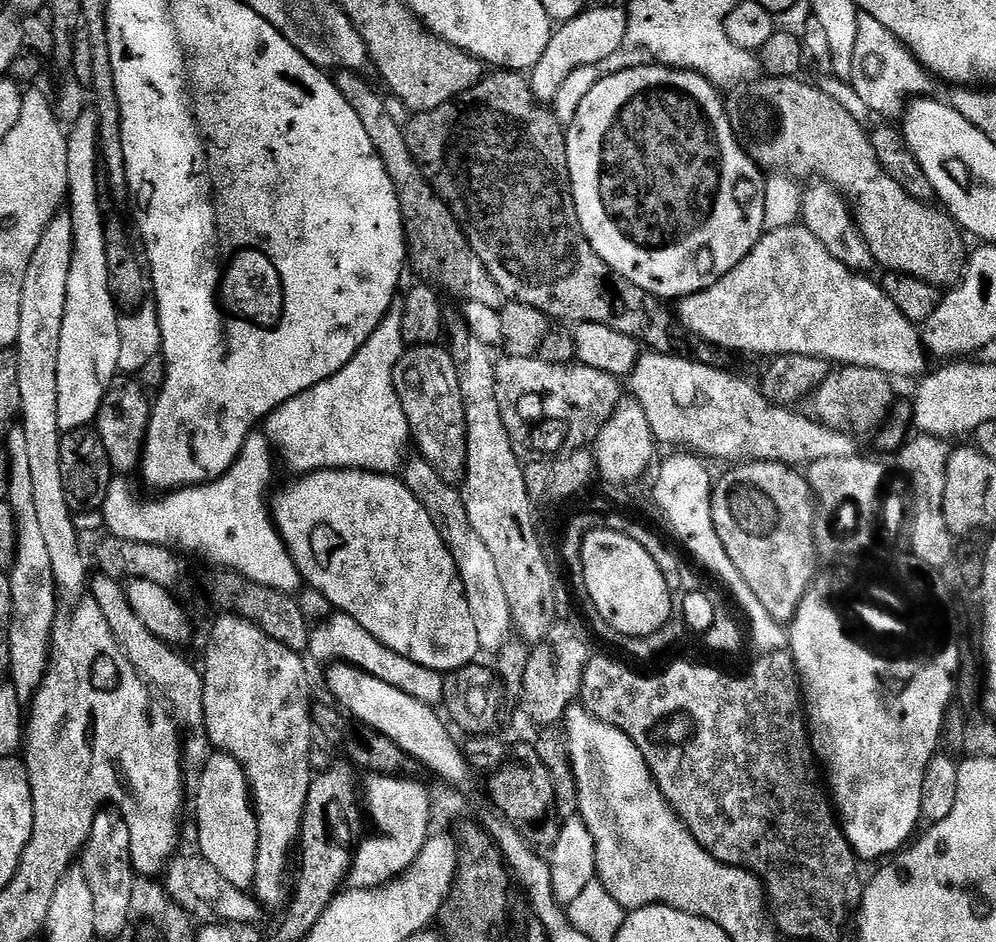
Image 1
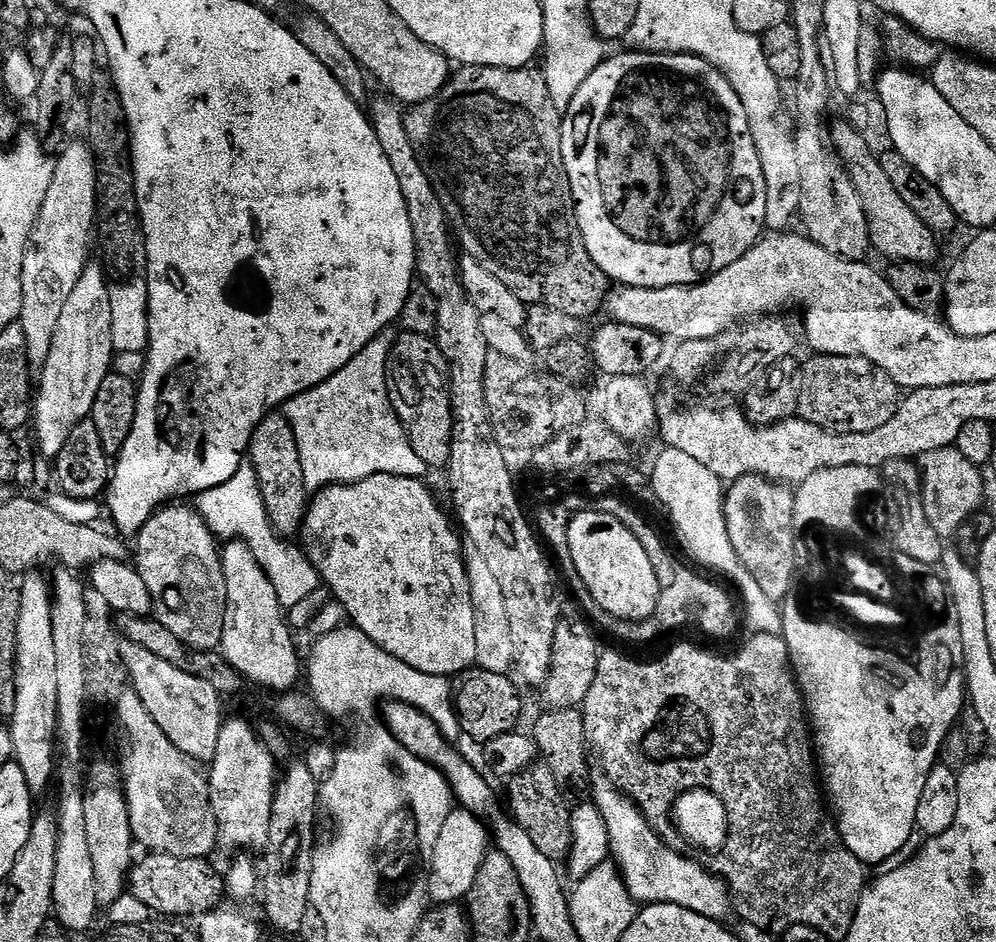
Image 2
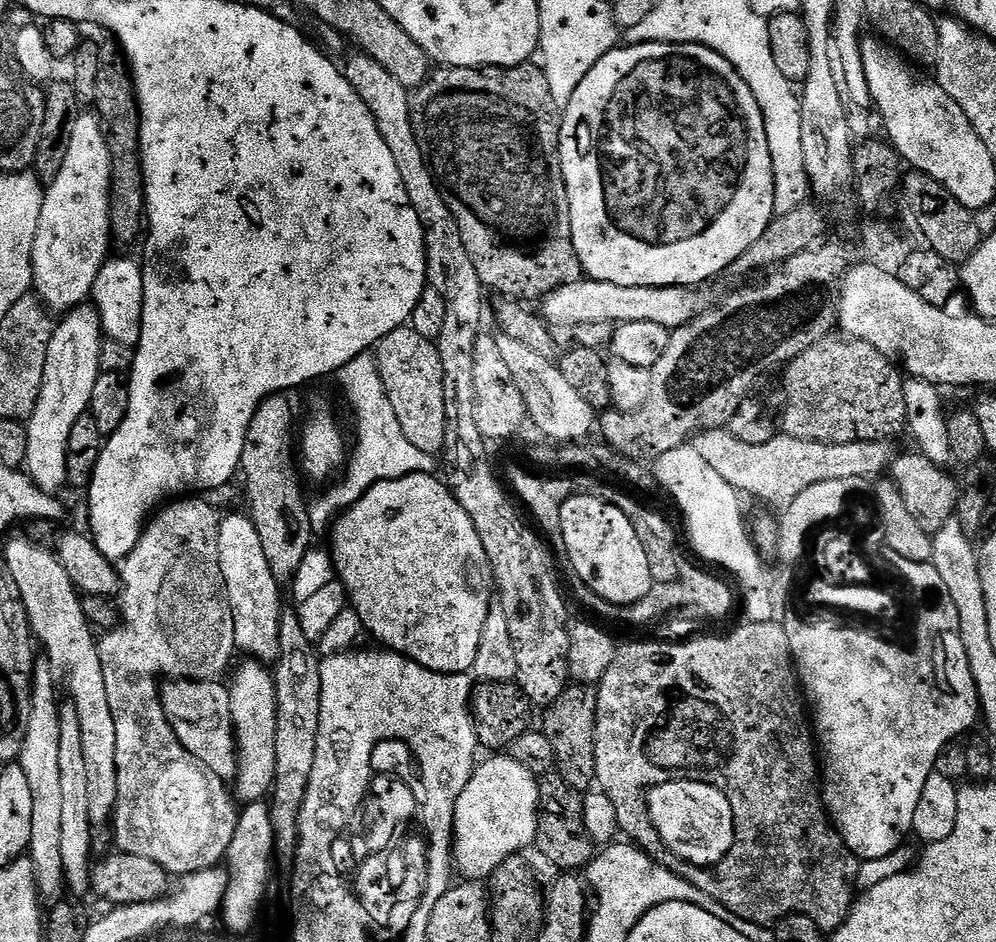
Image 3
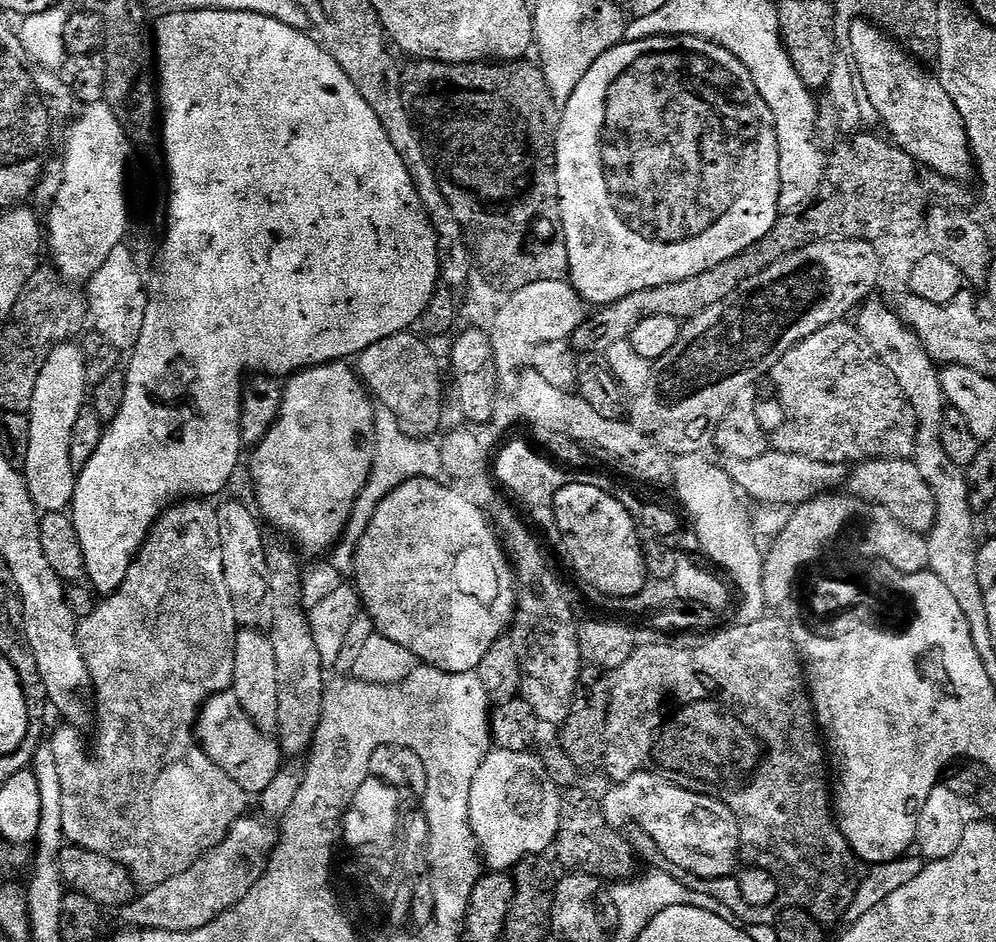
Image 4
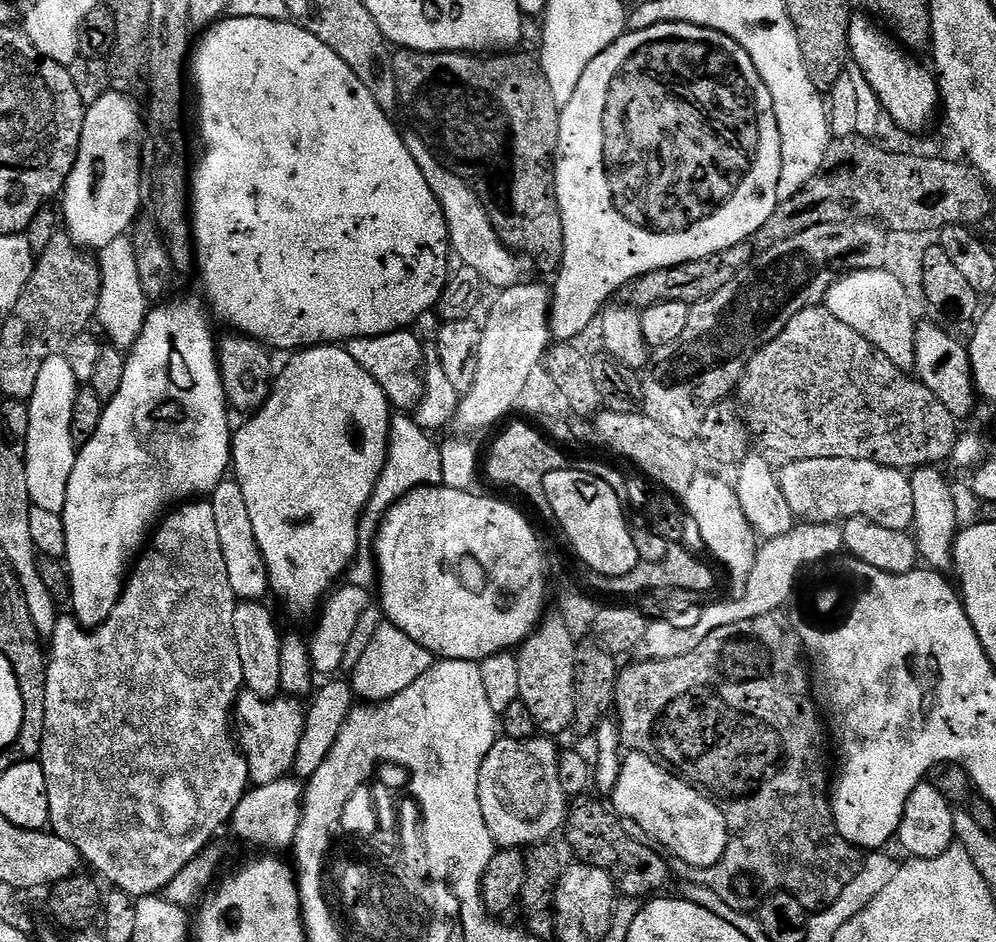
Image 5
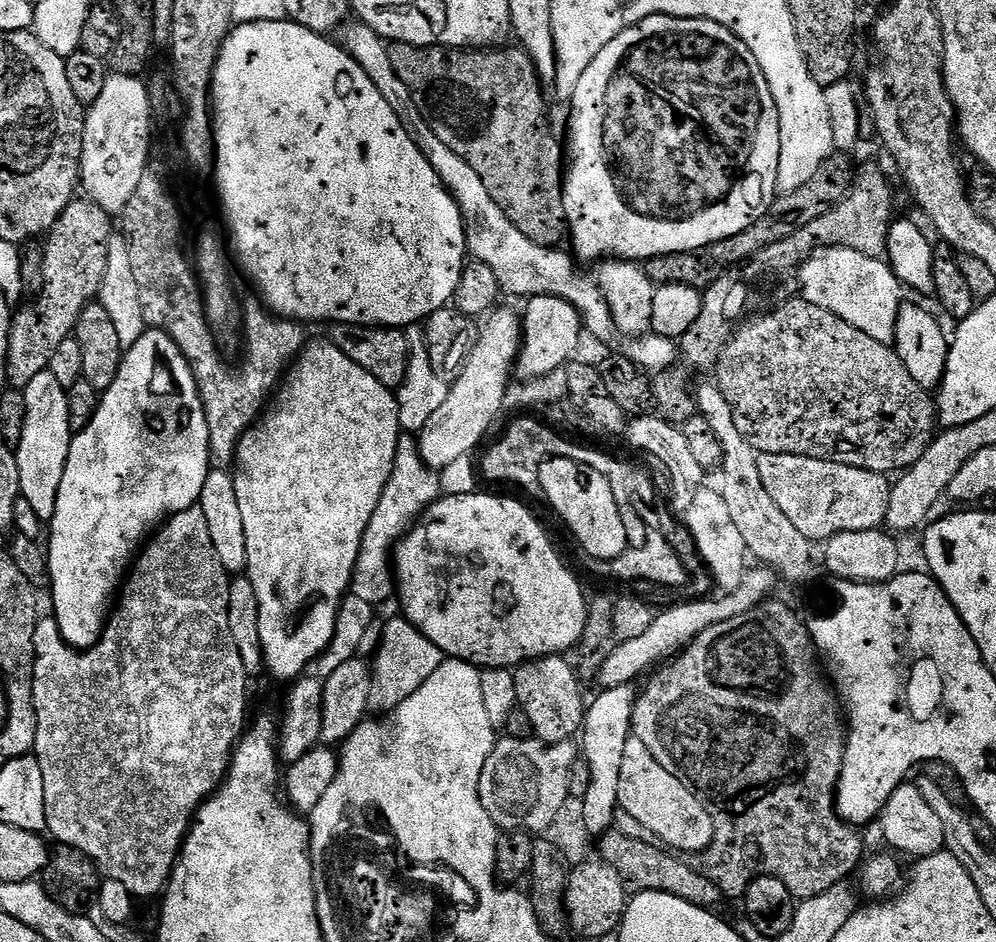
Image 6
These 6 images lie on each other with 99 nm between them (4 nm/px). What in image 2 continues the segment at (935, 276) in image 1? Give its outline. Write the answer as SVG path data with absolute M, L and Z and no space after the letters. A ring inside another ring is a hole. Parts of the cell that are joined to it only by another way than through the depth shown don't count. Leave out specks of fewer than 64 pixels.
M851 122L833 123L830 128L830 143L854 182L858 198L862 198L862 210L866 210L873 249L889 256L889 261L892 262L931 265L936 256L937 233L931 232L926 222L922 222L922 218L918 218L918 214L914 214L914 210L910 210L910 206L906 206L906 202L898 198L898 190L894 190L890 178L886 178L886 170L882 170L879 155L872 152L870 146L866 146L866 138L862 138L862 134Z

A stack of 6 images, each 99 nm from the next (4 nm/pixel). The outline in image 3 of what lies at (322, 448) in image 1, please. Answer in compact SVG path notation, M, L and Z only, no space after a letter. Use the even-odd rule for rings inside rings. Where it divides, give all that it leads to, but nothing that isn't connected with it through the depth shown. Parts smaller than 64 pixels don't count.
M371 351L346 362L346 366L338 373L338 379L340 379L340 388L348 399L348 408L356 419L356 448L354 444L347 457L346 471L335 483L328 486L333 488L326 489L316 501L313 499L309 503L310 522L316 530L324 527L327 529L337 514L353 508L364 497L366 490L370 490L378 482L397 480L415 472L432 474L438 468L437 457L428 456L422 450L418 450L418 446L412 445L407 440L406 434L402 434L402 426L398 426L394 406L390 406L386 386L378 374L376 358Z

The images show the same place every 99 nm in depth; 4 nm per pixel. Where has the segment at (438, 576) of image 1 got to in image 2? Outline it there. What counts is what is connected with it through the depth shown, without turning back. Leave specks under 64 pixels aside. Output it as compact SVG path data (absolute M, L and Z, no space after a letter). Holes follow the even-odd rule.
M378 474L366 478L362 482L335 484L329 488L323 488L322 491L311 497L302 529L302 547L304 553L310 558L310 562L314 562L321 581L326 585L328 591L347 610L349 621L355 627L360 628L362 634L366 634L366 638L370 638L378 646L382 646L382 650L386 650L386 654L398 658L398 662L406 662L406 666L414 666L414 670L422 670L422 674L456 678L467 672L476 662L474 602L470 598L470 578L464 559L465 545L460 544L462 536L457 525L453 523L450 516L450 521L448 521L447 514L440 509L439 502L432 497L431 490L424 483L423 479L415 476Z

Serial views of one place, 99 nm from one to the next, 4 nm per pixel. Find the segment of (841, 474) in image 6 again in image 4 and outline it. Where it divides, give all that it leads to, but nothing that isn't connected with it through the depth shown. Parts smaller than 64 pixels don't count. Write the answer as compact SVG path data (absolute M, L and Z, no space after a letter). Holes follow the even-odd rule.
M881 458L878 460L865 460L857 463L856 468L851 469L847 477L847 491L855 496L863 497L867 501L886 506L902 526L910 530L924 534L932 527L934 518L934 501L932 491L918 474L915 463L911 459L905 458Z

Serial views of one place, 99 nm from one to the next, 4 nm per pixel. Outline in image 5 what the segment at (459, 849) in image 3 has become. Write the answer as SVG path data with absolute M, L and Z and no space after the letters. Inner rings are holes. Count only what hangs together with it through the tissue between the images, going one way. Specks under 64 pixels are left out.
M548 738L531 740L497 739L495 746L486 754L482 762L482 770L478 774L478 802L482 806L482 818L486 818L486 826L493 840L501 849L527 849L534 844L551 841L556 831L566 824L566 795L559 778L559 762L561 753Z

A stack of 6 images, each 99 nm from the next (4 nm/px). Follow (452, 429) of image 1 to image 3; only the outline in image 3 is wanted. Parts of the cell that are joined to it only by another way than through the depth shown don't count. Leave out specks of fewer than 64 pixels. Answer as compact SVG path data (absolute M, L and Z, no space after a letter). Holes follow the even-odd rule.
M405 326L386 334L374 349L376 369L386 386L386 394L390 398L390 406L394 406L394 414L398 418L398 426L402 426L402 434L412 445L418 446L428 456L439 457L446 442L446 398L444 397L444 371L442 358L433 341L418 334L418 331Z

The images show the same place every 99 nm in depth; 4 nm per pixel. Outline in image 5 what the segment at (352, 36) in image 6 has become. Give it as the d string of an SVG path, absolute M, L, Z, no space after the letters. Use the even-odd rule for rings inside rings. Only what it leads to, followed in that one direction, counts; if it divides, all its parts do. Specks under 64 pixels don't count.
M412 130L412 133L407 133L404 136L404 141L414 162L418 162L426 182L430 182L430 190L434 190L434 194L442 206L444 217L448 223L450 248L455 259L457 256L461 265L475 269L485 285L491 289L494 287L495 290L503 290L527 283L535 268L533 261L505 247L500 241L500 236L476 191L465 180L458 178L458 174L454 174L444 167L440 157L432 151L428 141L419 131Z

